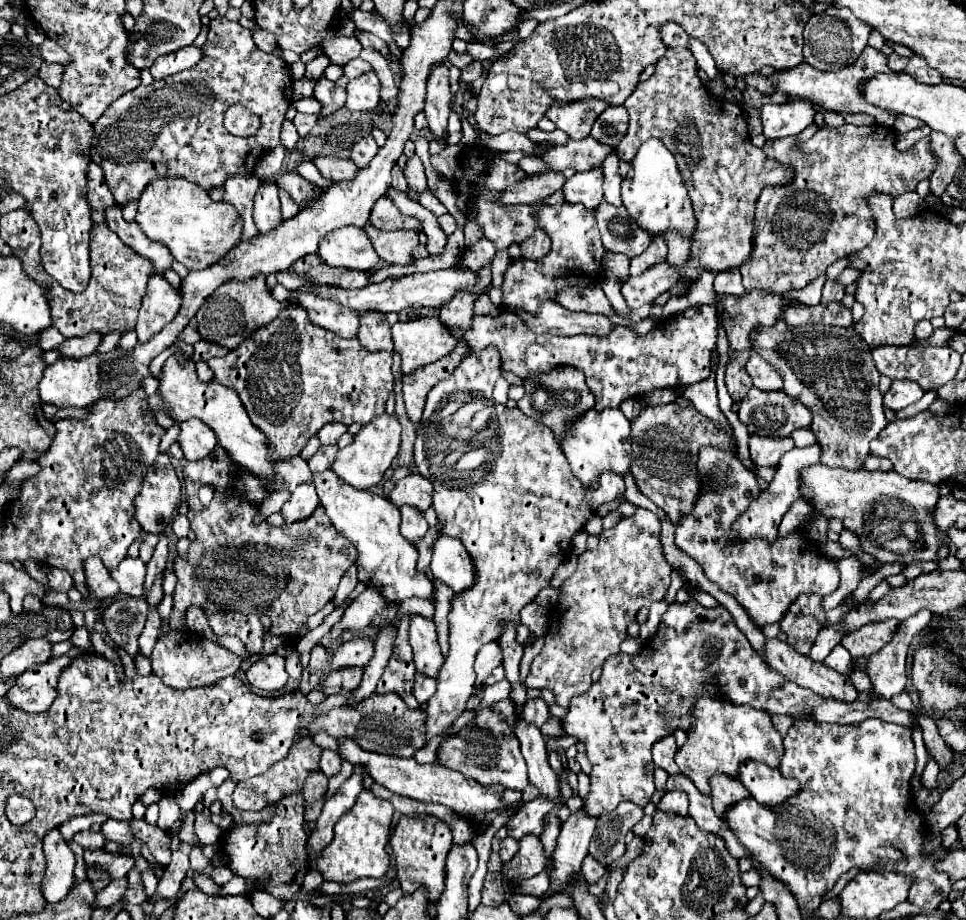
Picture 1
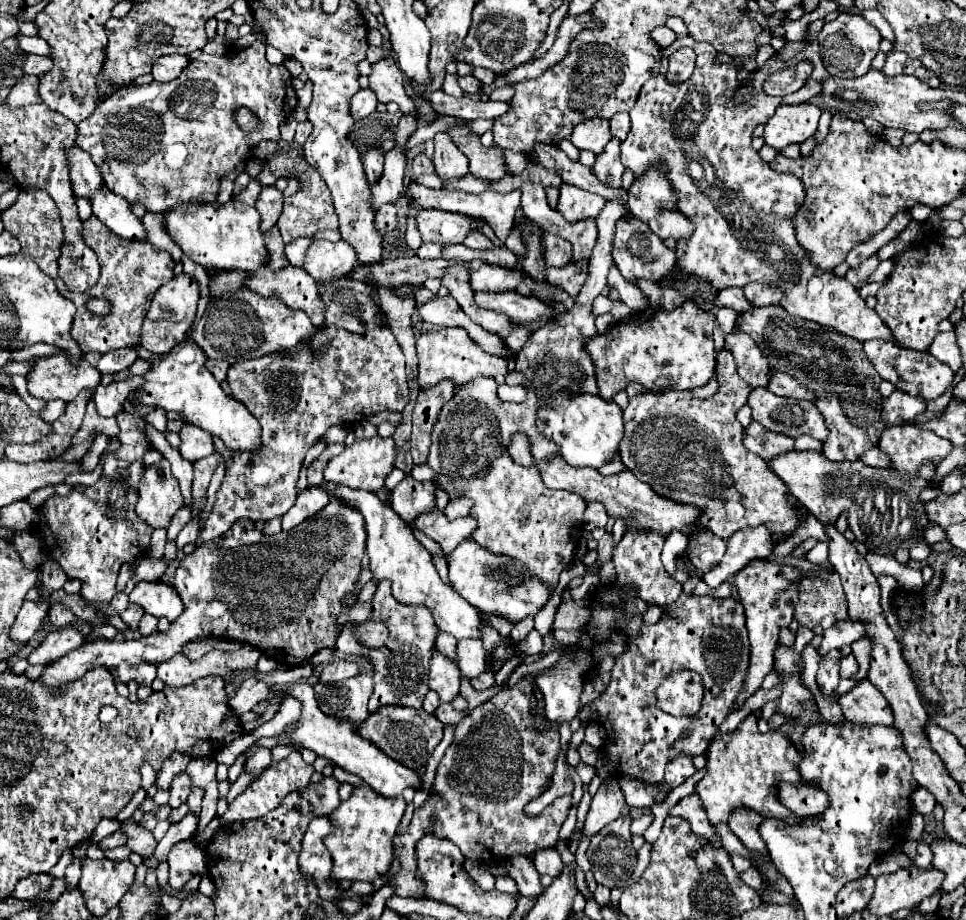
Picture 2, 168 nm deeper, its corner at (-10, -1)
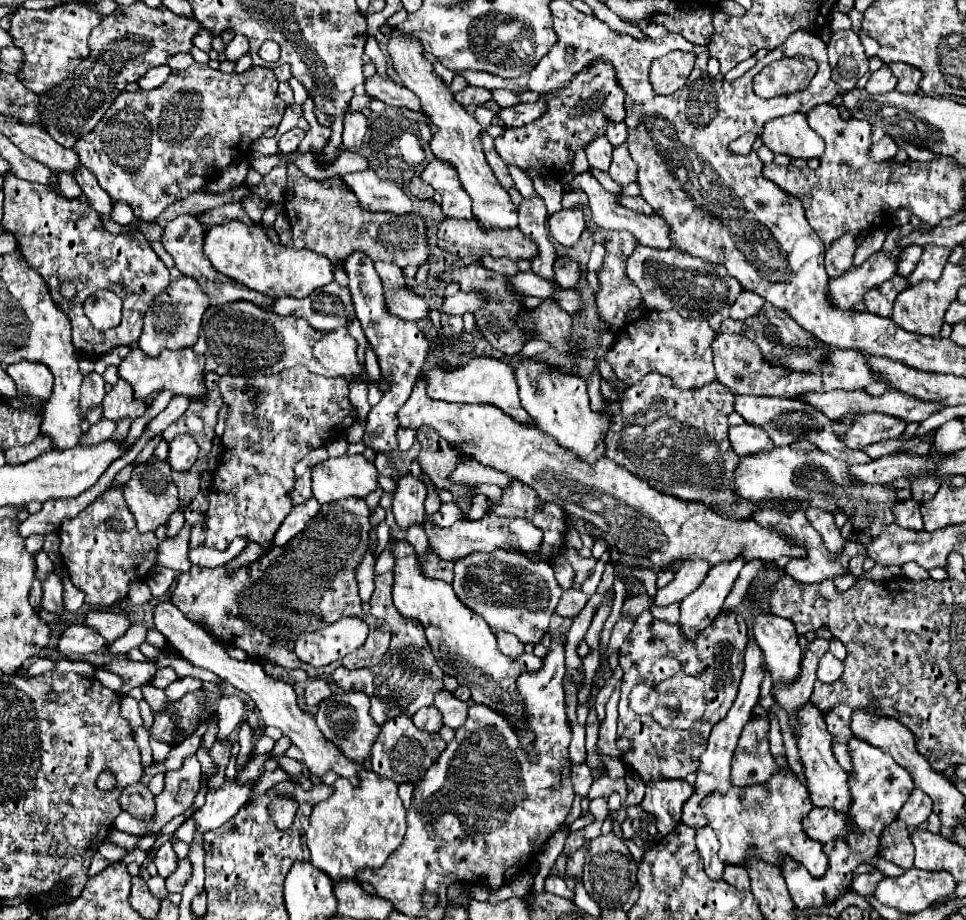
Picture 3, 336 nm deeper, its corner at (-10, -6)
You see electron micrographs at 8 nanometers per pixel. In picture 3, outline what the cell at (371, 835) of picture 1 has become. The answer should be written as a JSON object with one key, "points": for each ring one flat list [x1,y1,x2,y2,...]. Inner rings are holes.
{"points":[[363,771,361,775,359,787,339,777,333,785,335,793,327,801,317,803,311,813,311,825,307,829,311,863,331,875,333,881,355,879,363,869,381,867,401,845,407,831,405,807,397,793,397,785,373,771]]}

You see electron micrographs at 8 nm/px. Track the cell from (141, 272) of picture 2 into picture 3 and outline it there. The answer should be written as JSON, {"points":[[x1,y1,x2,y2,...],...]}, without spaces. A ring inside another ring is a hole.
{"points":[[11,171,5,175,3,193,5,213,1,225,5,231,11,231,17,237,21,255,45,279,55,303,67,311,73,325,73,343,79,355,97,359,119,345,137,347,147,307,169,285,169,269,151,249,151,243,143,237,143,233,133,231,111,235,103,229,99,215,91,211,87,201,65,199,59,191,51,191,41,183,23,181],[65,281,77,285,77,295,71,301,59,293,59,287],[99,285,107,285,107,289,123,301,121,325,109,329,107,333,95,329,83,313,83,301,101,289]]}

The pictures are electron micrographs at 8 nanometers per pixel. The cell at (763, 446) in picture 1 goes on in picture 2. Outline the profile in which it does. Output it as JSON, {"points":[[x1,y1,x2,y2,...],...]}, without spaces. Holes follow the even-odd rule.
{"points":[[751,422,743,430,743,444,747,446,747,450,761,456,765,462,769,462,775,456,785,454,793,448,793,440,789,436,765,430,763,426,759,426,759,422]]}

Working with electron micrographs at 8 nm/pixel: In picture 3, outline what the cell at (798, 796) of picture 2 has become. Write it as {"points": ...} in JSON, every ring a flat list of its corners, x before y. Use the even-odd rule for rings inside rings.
{"points":[[813,807,811,813,803,817,803,829,811,839,819,843,829,843,835,837,845,835,847,817,845,813,837,813,827,807]]}

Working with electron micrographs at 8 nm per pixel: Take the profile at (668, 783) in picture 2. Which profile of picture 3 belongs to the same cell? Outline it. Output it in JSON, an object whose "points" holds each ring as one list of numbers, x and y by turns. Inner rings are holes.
{"points":[[659,779,647,783,641,807,657,817,659,835,667,835,681,821,681,807,691,797,693,785,683,779]]}

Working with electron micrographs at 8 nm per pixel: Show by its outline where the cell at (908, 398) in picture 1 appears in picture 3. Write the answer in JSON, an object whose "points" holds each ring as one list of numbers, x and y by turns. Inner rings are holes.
{"points":[[877,411,865,413,855,419,851,431,847,431,847,435,843,435,843,441,849,449,861,449,863,445,869,445,875,441,901,437,906,427,907,423,899,417,893,417,887,413,877,413]]}

